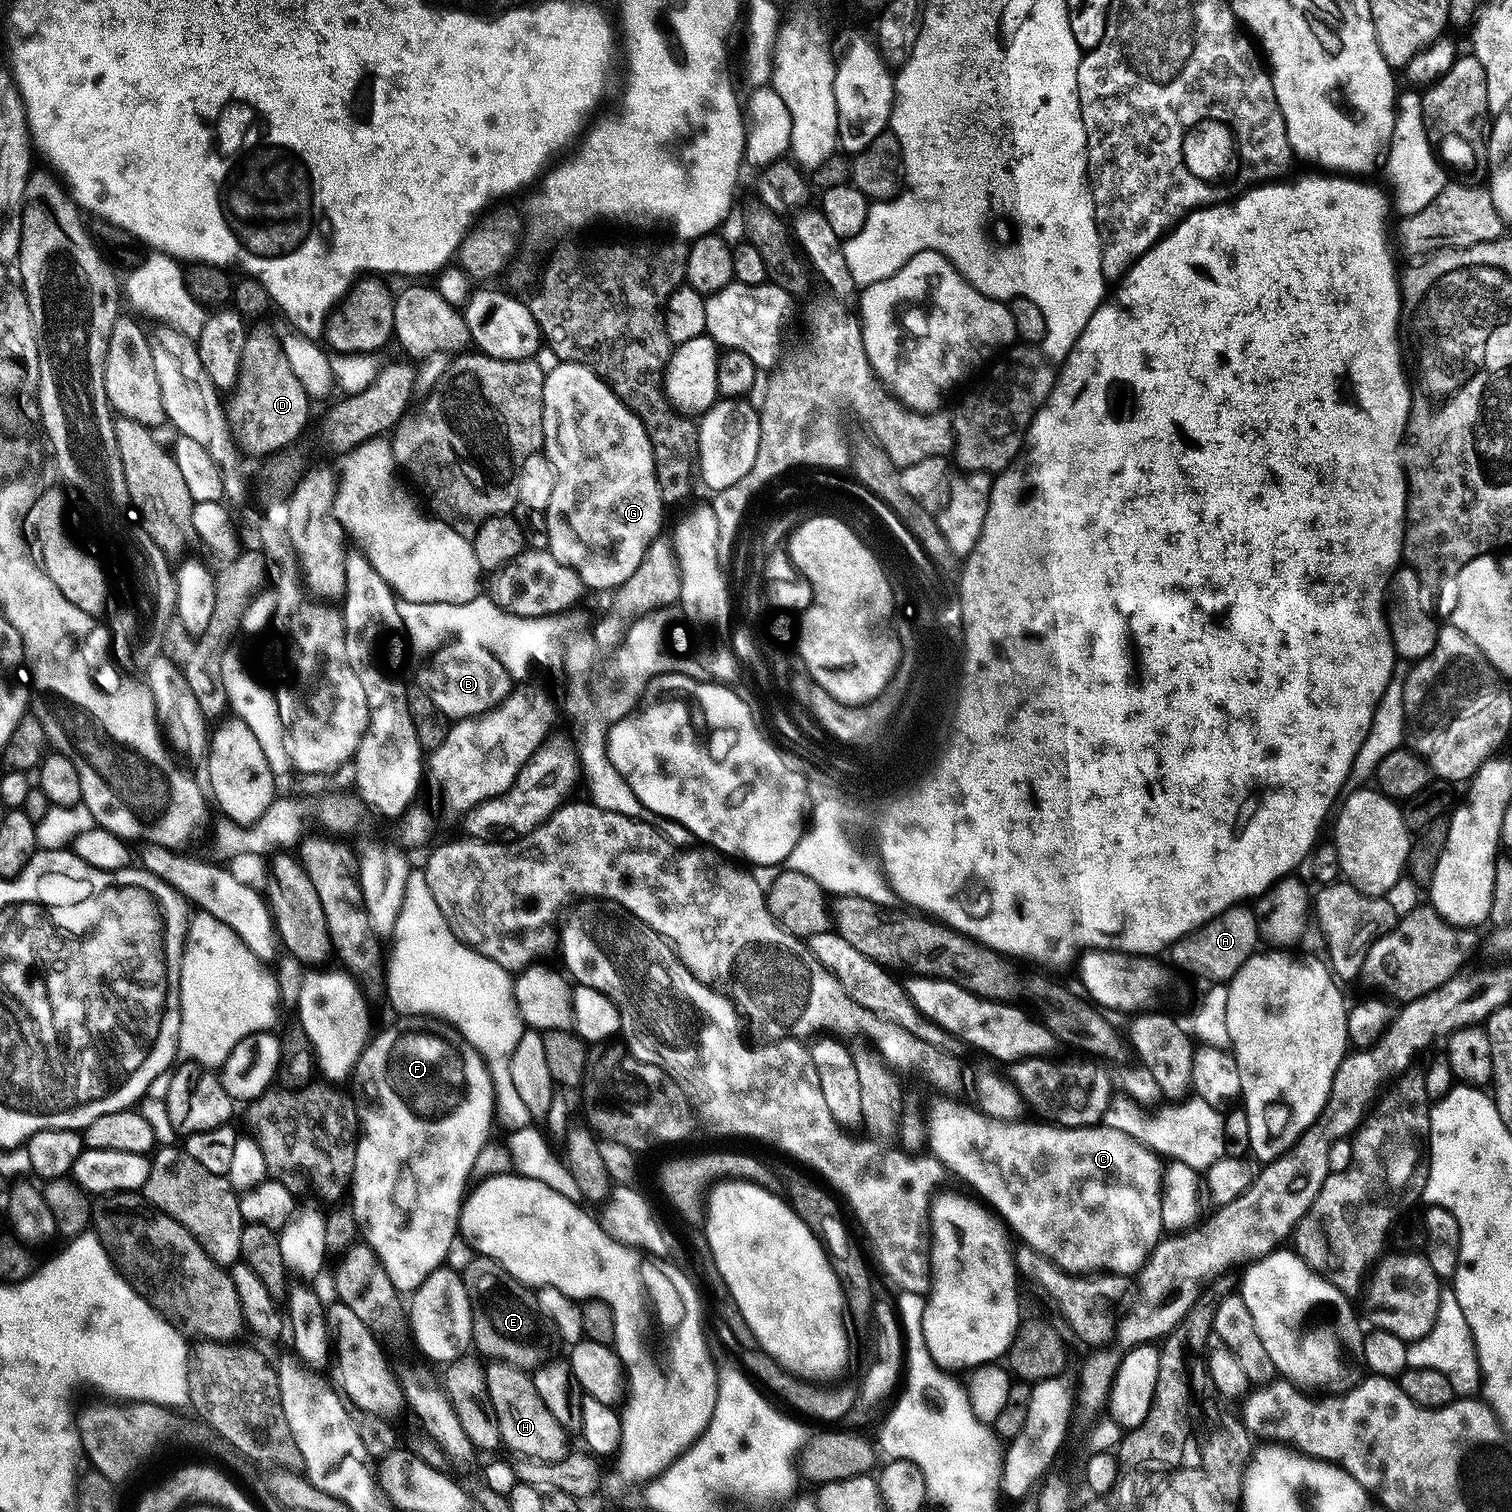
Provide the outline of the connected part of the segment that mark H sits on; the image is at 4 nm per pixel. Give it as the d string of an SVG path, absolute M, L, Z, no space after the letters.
M492 1362L485 1367L488 1402L494 1410L500 1431L500 1444L515 1454L544 1460L558 1460L570 1451L570 1434L550 1414L538 1390L534 1390L531 1375L525 1369Z

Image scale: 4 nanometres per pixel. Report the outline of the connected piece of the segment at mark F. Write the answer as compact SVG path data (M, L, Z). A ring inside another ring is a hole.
M404 1016L396 1019L400 1020L394 1021L389 1028L382 1029L380 1033L377 1031L369 1039L350 1073L350 1081L352 1080L350 1092L356 1105L356 1119L362 1125L362 1131L356 1141L356 1157L354 1158L354 1170L350 1185L350 1200L352 1196L350 1207L363 1243L368 1244L370 1250L374 1252L382 1270L386 1270L390 1282L394 1282L397 1292L411 1294L415 1292L416 1288L422 1286L422 1282L432 1271L447 1261L450 1246L458 1239L460 1208L466 1199L471 1167L474 1166L478 1152L485 1144L489 1143L488 1131L491 1130L492 1124L494 1128L496 1095L492 1089L492 1079L488 1068L484 1065L484 1060L478 1054L478 1050L474 1050L474 1046L470 1046L470 1042L462 1039L460 1033L451 1024L445 1024L443 1020L437 1020L431 1016Z

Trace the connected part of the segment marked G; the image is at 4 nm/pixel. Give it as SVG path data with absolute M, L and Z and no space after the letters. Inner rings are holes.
M558 362L554 366L545 371L542 386L542 451L558 473L550 506L546 506L543 512L548 535L546 551L558 558L562 566L570 566L570 570L574 570L574 574L578 574L584 583L585 589L615 590L634 574L643 562L647 548L661 535L666 503L660 497L654 450L644 423L588 365Z

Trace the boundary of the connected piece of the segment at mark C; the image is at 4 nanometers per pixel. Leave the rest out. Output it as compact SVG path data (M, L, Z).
M936 1098L928 1108L928 1120L926 1116L926 1148L935 1156L949 1173L952 1172L960 1180L965 1180L971 1191L981 1201L987 1202L992 1211L1004 1221L1005 1225L1013 1233L1016 1232L1029 1244L1031 1251L1038 1256L1044 1256L1052 1261L1057 1268L1069 1274L1111 1274L1117 1278L1123 1278L1131 1274L1139 1273L1148 1261L1148 1255L1156 1249L1162 1239L1164 1223L1162 1222L1162 1198L1165 1169L1160 1166L1161 1157L1140 1141L1136 1141L1130 1134L1124 1134L1120 1130L1103 1126L1091 1128L1062 1128L1051 1122L1036 1122L1040 1124L1027 1124L1027 1119L1017 1118L1010 1120L996 1120L980 1111L979 1107L967 1108L956 1098Z

